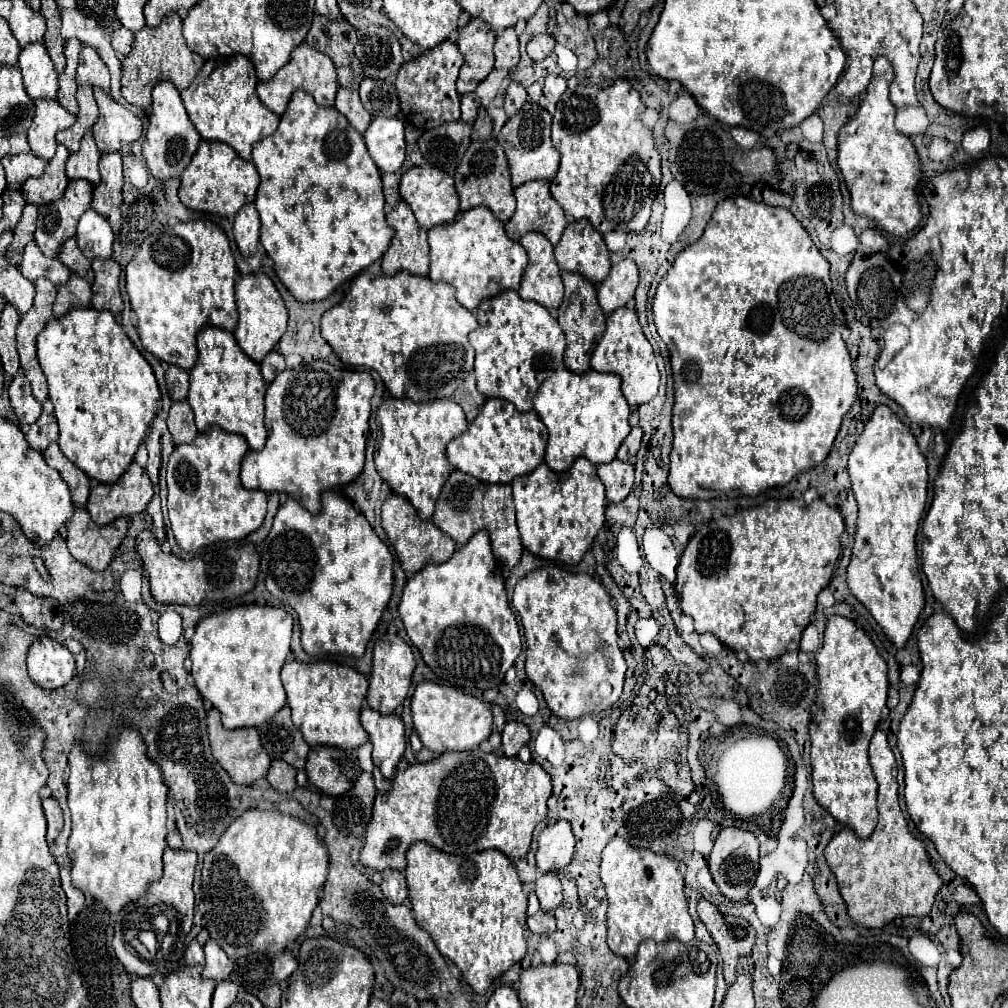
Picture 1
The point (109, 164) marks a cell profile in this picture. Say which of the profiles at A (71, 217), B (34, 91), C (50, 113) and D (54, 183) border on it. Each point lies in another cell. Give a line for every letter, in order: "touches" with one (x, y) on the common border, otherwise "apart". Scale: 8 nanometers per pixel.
A: touches (91, 196)
B: apart
C: apart
D: apart

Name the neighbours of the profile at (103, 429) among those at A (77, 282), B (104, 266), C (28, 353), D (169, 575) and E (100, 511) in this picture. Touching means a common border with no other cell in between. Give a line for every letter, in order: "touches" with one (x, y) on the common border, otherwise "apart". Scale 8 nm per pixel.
A: touches (71, 308)
B: touches (104, 309)
C: touches (38, 360)
D: apart
E: touches (117, 479)

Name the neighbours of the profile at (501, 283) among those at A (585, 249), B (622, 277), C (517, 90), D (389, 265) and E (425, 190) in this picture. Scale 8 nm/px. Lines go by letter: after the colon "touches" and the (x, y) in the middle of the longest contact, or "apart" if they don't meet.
A: apart
B: apart
C: apart
D: touches (429, 253)
E: touches (445, 223)

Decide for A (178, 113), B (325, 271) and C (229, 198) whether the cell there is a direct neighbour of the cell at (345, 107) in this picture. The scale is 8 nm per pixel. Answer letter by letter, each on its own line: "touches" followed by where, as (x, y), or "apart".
A: apart
B: touches (348, 121)
C: apart

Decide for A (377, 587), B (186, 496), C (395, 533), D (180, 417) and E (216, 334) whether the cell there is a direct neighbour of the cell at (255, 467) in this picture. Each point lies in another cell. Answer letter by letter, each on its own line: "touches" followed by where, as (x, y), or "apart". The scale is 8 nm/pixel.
A: touches (306, 507)
B: touches (242, 482)
C: apart
D: apart
E: touches (264, 421)

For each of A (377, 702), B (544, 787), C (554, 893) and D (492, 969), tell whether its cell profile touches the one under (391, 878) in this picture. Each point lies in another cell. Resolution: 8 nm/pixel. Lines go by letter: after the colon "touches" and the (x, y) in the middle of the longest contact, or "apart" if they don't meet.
A: apart
B: touches (392, 868)
C: apart
D: touches (406, 886)

